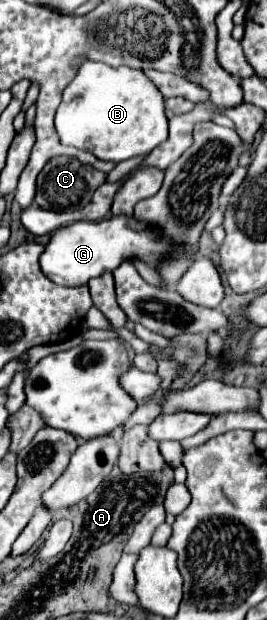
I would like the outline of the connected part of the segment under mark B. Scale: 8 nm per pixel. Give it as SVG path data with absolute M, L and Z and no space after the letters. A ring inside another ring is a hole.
M84 62L74 80L64 88L62 102L56 110L56 132L62 144L86 150L100 160L122 162L144 156L168 140L164 98L140 70Z

